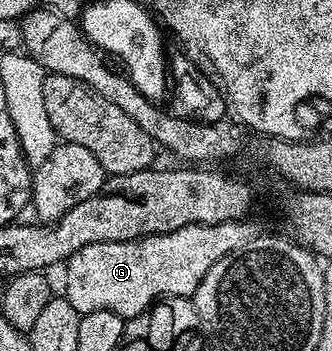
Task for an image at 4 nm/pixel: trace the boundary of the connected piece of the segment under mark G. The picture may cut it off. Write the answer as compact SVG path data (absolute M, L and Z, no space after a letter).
M239 221L213 226L187 226L178 228L178 232L150 234L146 238L135 238L132 242L91 242L68 259L63 293L80 315L109 310L125 320L145 313L153 303L165 296L188 298L196 293L202 276L214 268L218 259L234 252L249 237L244 225L243 221Z

